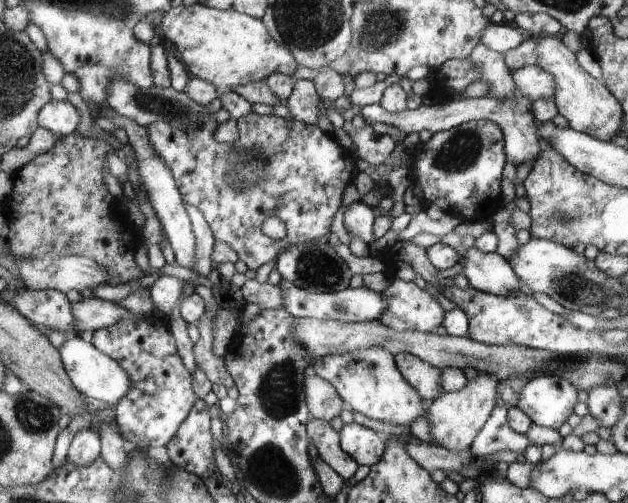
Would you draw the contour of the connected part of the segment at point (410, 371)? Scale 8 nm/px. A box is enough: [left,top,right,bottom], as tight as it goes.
[395,353,445,403]

